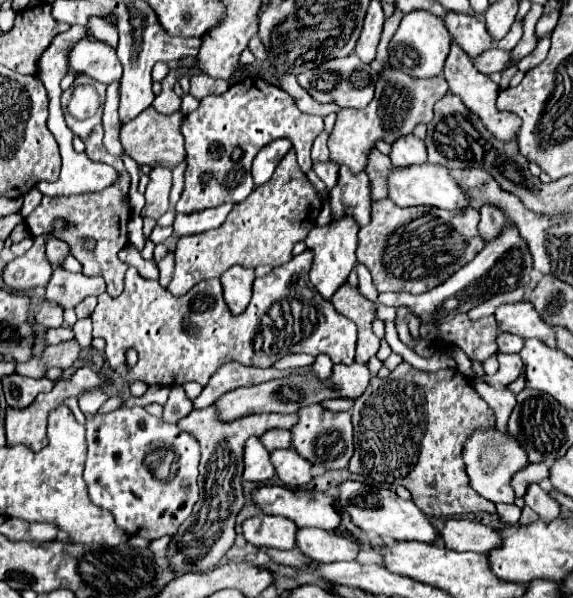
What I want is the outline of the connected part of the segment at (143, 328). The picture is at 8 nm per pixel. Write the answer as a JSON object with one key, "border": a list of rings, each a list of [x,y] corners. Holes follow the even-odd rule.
{"border":[[[305,250],[303,254],[291,258],[287,264],[273,268],[271,274],[263,276],[263,278],[255,278],[253,282],[253,296],[251,302],[247,306],[245,312],[241,312],[239,316],[233,316],[223,300],[223,288],[219,278],[211,278],[211,280],[203,280],[199,284],[195,284],[185,296],[169,296],[166,288],[163,288],[157,280],[145,280],[139,276],[139,272],[135,268],[127,270],[125,276],[125,290],[121,296],[111,298],[107,292],[99,296],[99,304],[93,310],[91,318],[93,318],[93,336],[103,338],[105,344],[105,358],[111,364],[111,368],[115,372],[119,372],[125,380],[143,380],[149,386],[159,384],[159,386],[177,386],[177,384],[185,384],[189,380],[199,382],[201,386],[205,386],[209,382],[209,378],[215,374],[215,370],[225,364],[225,362],[239,362],[245,366],[261,366],[261,368],[271,368],[277,360],[281,360],[287,354],[311,354],[311,356],[319,356],[319,354],[327,354],[335,364],[353,364],[355,362],[355,342],[357,342],[357,328],[355,324],[341,316],[331,302],[323,300],[319,296],[319,292],[311,286],[309,282],[309,268],[311,268],[311,252]],[[299,300],[301,306],[291,306],[291,302]],[[277,302],[285,302],[285,316],[277,318],[271,316],[271,312],[267,312],[273,304]],[[183,322],[193,322],[197,326],[195,336],[185,334],[183,330]],[[129,348],[135,348],[139,352],[139,362],[133,368],[125,366],[125,352]]]}

